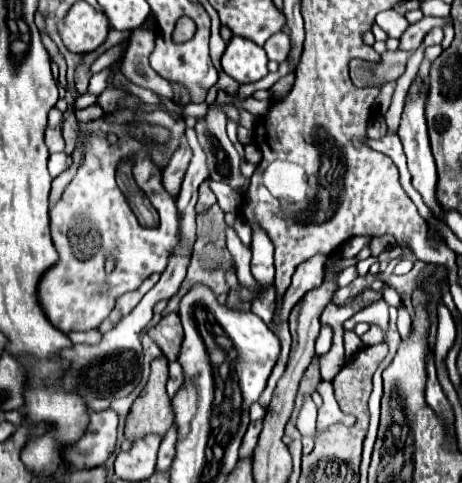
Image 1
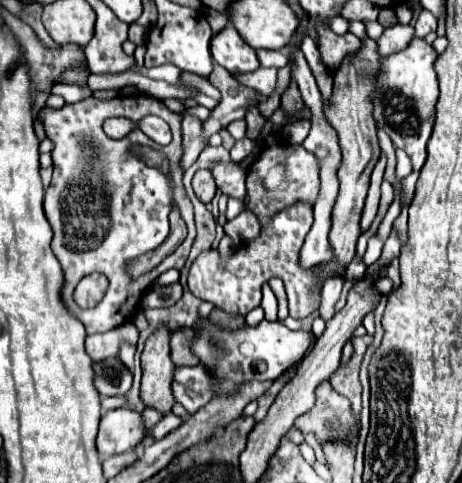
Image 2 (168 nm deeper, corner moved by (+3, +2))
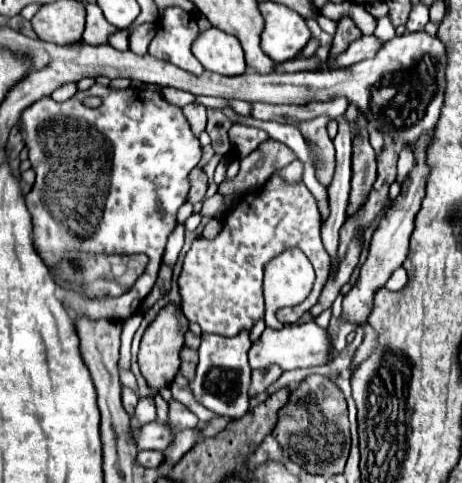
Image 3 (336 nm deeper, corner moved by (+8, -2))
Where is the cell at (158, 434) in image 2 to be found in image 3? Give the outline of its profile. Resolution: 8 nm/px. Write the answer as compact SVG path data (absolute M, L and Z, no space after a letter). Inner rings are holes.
M178 400L170 402L170 416L168 416L168 426L178 432L178 430L186 430L186 428L196 428L198 426L198 418Z

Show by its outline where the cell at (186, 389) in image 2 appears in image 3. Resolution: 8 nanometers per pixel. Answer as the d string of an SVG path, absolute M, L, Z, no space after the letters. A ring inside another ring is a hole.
M244 330L232 338L202 334L200 364L196 368L194 382L190 382L190 390L202 406L206 406L218 416L228 416L232 420L238 420L248 412L246 398L248 398L248 386L250 386L250 366L248 366L246 354L250 346L252 346L250 330Z

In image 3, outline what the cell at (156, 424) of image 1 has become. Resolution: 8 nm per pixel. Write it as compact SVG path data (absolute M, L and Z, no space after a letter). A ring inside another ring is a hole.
M166 306L160 310L156 320L146 328L146 332L142 336L140 352L138 352L138 366L140 366L142 376L146 378L146 384L150 388L154 388L156 392L166 388L178 374L178 366L180 366L178 354L180 354L180 346L184 346L186 330L188 330L188 320L182 314L182 310L176 306Z

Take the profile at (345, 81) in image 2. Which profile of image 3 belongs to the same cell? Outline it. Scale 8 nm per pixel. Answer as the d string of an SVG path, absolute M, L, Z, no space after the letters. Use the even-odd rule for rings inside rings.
M342 18L338 22L338 32L334 36L334 44L332 44L332 50L330 50L330 56L328 56L328 62L334 64L336 56L342 54L354 40L358 40L362 34L360 30L354 26L354 22L350 18Z

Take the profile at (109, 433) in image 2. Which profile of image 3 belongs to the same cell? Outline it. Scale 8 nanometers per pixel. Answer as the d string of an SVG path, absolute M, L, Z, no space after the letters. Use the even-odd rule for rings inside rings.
M148 422L138 426L136 430L136 446L138 450L158 450L164 452L172 440L172 430L168 430L168 424L160 422Z

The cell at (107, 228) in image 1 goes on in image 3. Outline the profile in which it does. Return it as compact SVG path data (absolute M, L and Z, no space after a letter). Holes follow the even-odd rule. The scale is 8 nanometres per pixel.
M94 84L90 90L86 92L78 92L74 94L70 100L58 104L54 102L50 96L40 100L40 102L34 102L28 110L24 110L24 114L20 116L20 132L22 132L22 138L30 150L30 162L32 162L32 168L36 170L36 182L34 182L34 188L30 194L26 194L26 202L28 202L28 210L34 218L34 246L38 250L38 256L46 262L48 268L58 268L60 260L64 258L66 252L86 252L86 254L146 254L150 258L148 262L148 270L136 280L136 284L132 286L132 290L128 290L126 294L122 296L116 296L116 298L88 298L72 288L62 288L64 294L62 294L62 304L64 308L76 316L76 318L90 318L90 320L112 320L112 322L126 322L130 316L134 316L140 308L140 304L144 302L144 298L150 294L154 282L156 282L156 276L158 276L158 268L162 264L162 256L164 256L164 248L166 248L166 242L168 242L168 236L174 232L176 228L176 212L178 208L186 202L186 194L188 194L188 174L190 170L200 162L200 142L198 138L192 134L182 110L178 106L172 106L168 104L162 94L158 92L150 92L150 90L144 90L144 88L126 88L126 90L112 90L110 86L100 86L100 84ZM86 96L100 96L102 98L102 104L98 108L88 108L84 106L84 98ZM158 204L162 204L164 208L164 216L158 214Z

